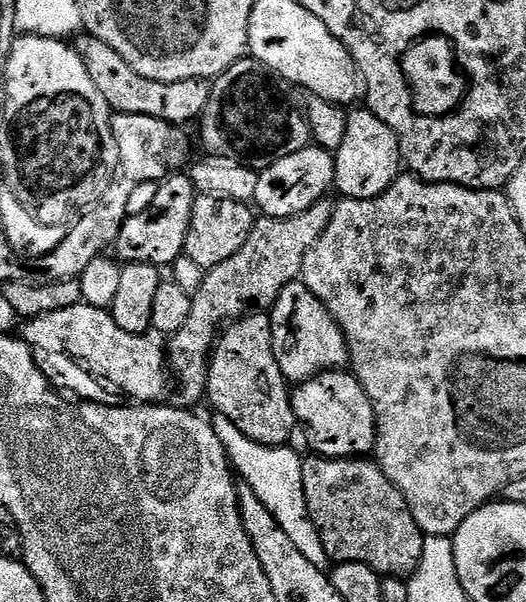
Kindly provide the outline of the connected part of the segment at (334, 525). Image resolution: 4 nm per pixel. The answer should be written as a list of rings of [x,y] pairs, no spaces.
[[[309,454],[309,457],[306,455],[301,464],[306,505],[309,507],[309,515],[312,516],[318,534],[325,544],[328,559],[337,564],[347,562],[366,564],[385,578],[412,576],[423,558],[426,535],[419,530],[415,518],[411,518],[407,498],[403,498],[395,482],[391,482],[391,478],[383,474],[380,464],[369,458],[332,460],[329,456],[316,454]]]

